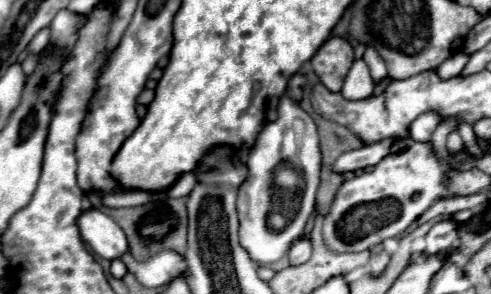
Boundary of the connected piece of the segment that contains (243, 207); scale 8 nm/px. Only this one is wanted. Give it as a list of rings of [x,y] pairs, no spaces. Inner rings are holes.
[[[284,96],[278,104],[278,118],[264,126],[256,144],[250,150],[246,166],[248,166],[248,176],[244,184],[238,188],[238,200],[236,200],[236,210],[240,216],[240,246],[248,252],[248,256],[254,262],[272,264],[282,256],[286,256],[292,242],[304,234],[308,216],[314,210],[314,196],[320,182],[320,146],[318,146],[318,132],[314,120],[296,102]],[[280,162],[290,162],[292,166],[298,166],[298,170],[304,174],[306,188],[302,194],[298,214],[290,222],[286,222],[282,230],[274,230],[268,224],[268,212],[272,208],[274,170]]]

